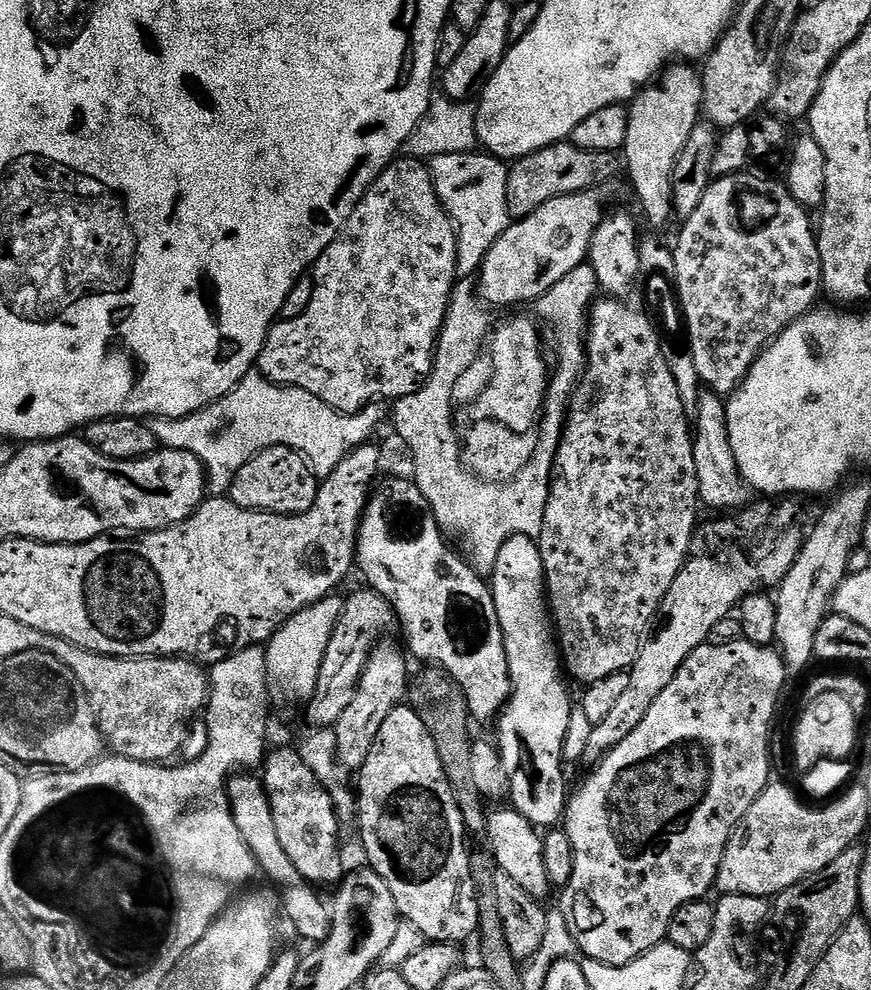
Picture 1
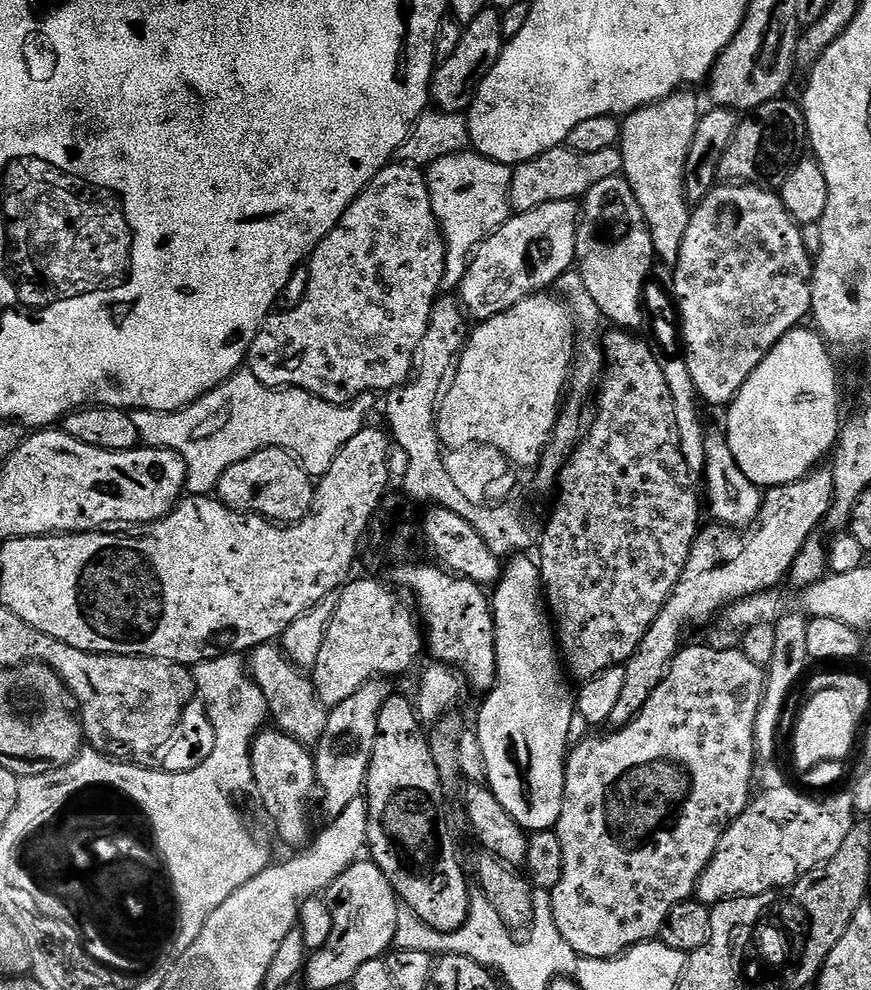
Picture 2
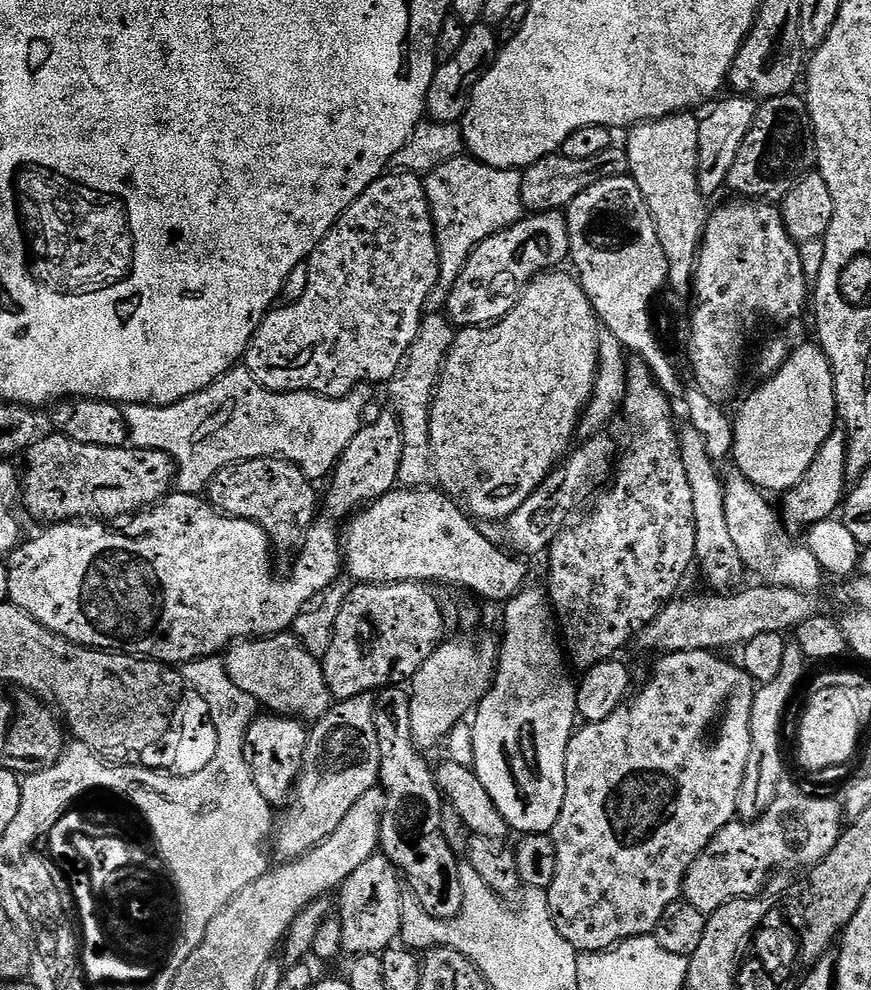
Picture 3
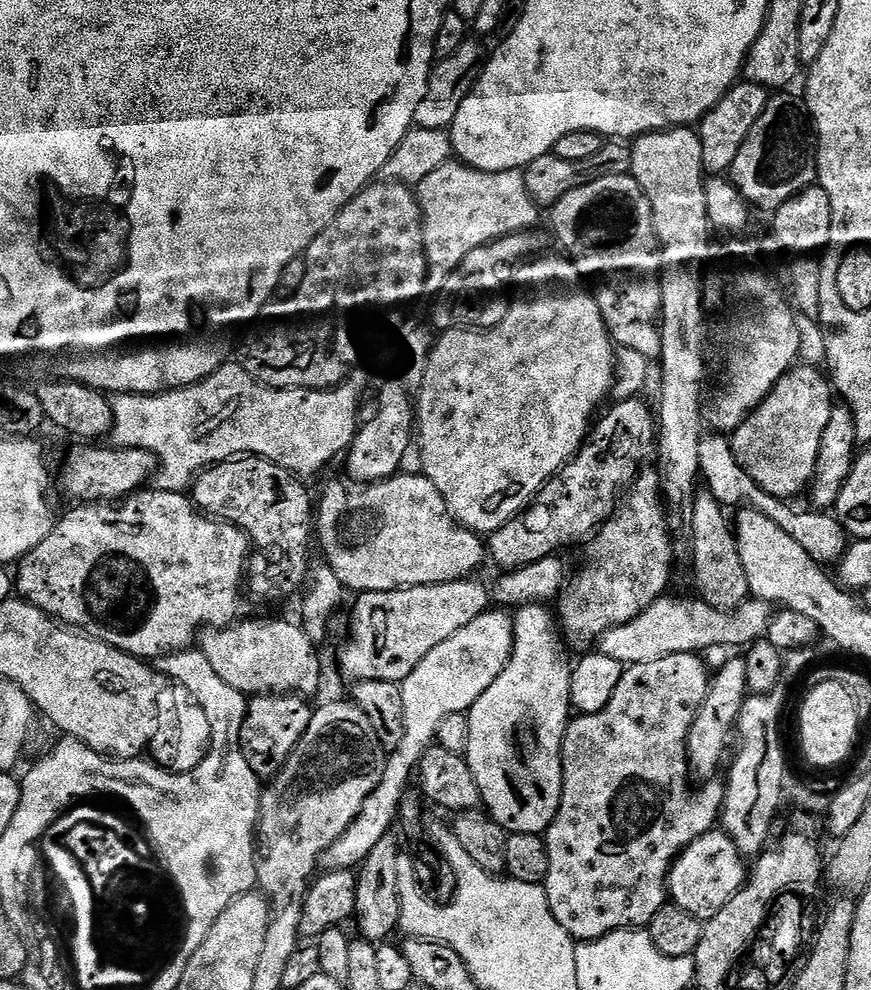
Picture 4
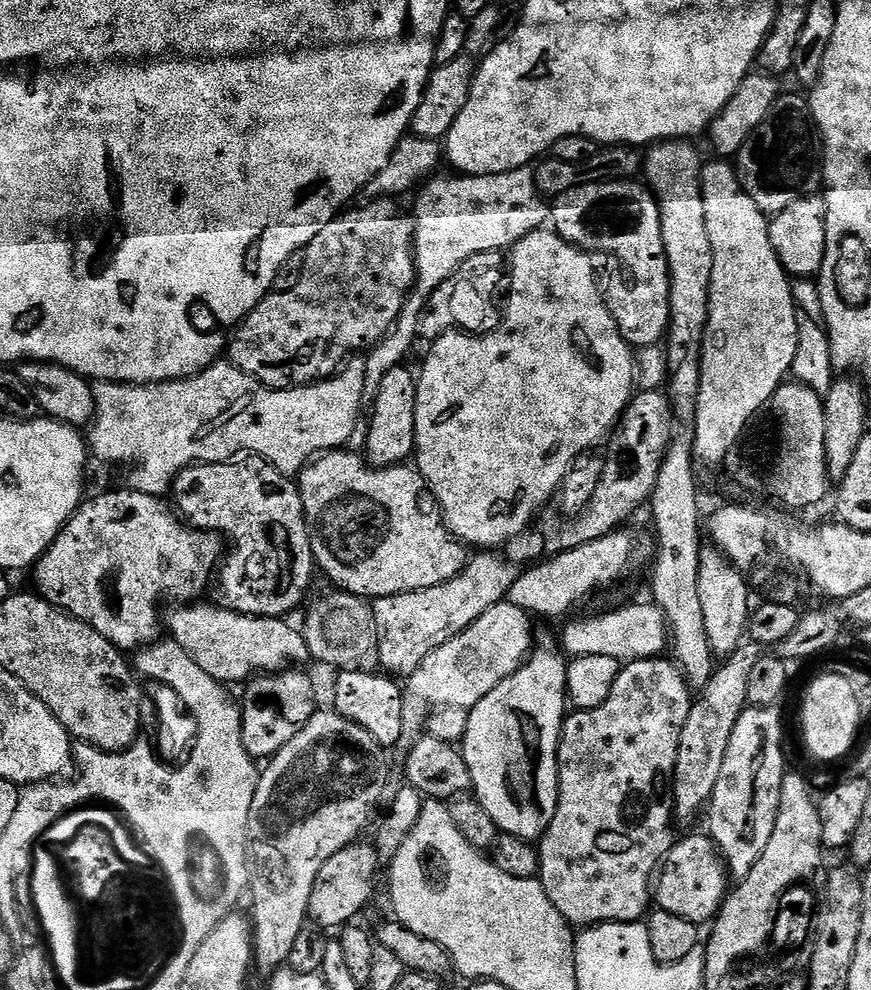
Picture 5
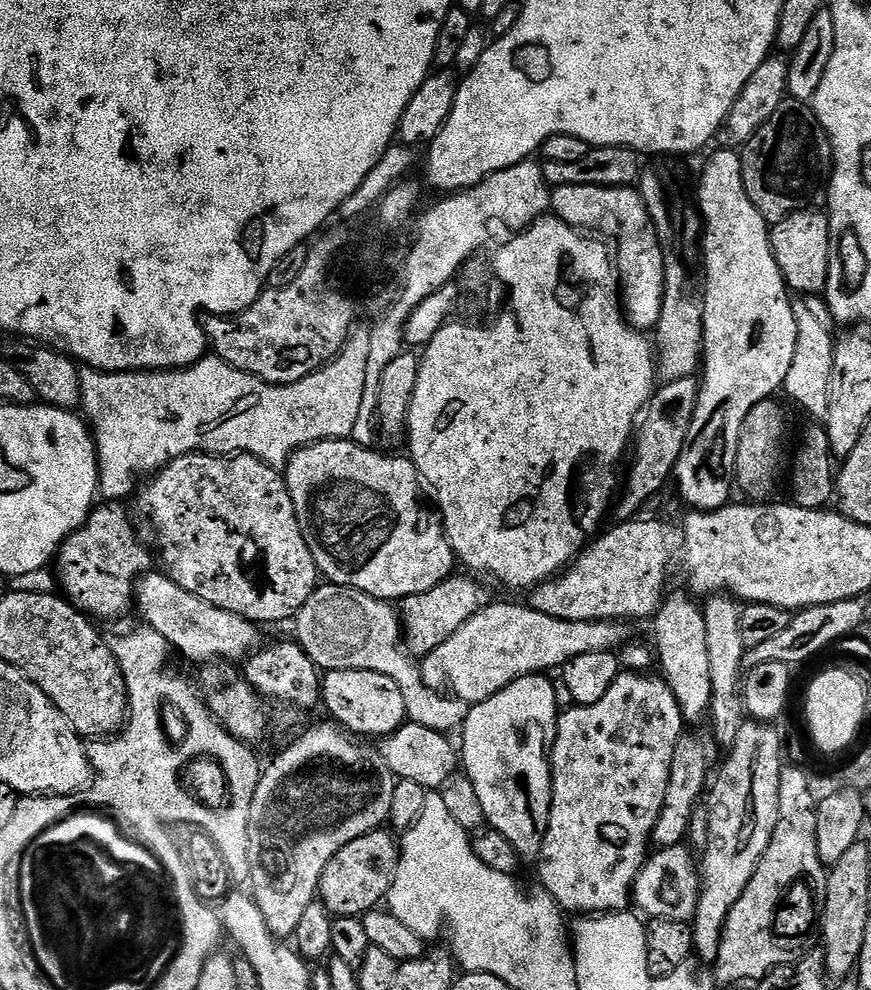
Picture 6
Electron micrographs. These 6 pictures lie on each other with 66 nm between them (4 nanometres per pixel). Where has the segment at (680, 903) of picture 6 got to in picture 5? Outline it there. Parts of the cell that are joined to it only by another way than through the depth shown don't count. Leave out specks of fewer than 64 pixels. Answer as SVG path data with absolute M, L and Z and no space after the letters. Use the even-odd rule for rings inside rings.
M707 835L677 839L671 850L664 855L664 862L654 880L655 907L662 912L678 914L678 918L686 918L686 922L691 924L707 925L715 920L724 897L730 891L728 880L730 881L730 873L724 859Z

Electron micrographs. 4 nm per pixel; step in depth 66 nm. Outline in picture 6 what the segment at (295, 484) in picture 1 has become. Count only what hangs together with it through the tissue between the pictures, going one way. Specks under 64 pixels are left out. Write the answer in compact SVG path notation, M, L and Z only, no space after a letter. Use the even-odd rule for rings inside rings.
M194 452L170 461L147 483L138 492L140 508L148 512L148 520L156 531L156 544L164 559L163 571L182 590L190 590L190 594L198 594L198 598L230 610L257 626L291 621L310 594L316 592L318 573L314 554L310 554L298 522L288 481L258 456L210 456L207 452Z

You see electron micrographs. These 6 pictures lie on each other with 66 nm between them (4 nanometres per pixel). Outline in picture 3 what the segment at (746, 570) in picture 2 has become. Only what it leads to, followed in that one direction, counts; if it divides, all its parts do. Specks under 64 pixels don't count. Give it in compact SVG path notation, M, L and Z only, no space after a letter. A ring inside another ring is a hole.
M833 427L832 433L818 446L818 454L814 454L814 462L802 474L796 484L787 489L784 496L784 512L782 508L782 524L785 529L801 528L807 530L812 525L831 520L841 511L846 489L849 487L850 478L846 474L846 458L848 457L848 439L844 429Z

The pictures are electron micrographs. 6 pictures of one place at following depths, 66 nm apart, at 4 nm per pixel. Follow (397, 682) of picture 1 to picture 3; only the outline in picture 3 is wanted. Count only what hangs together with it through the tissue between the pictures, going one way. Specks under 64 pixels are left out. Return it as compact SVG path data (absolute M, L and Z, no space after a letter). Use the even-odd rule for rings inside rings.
M371 695L355 696L349 700L333 703L321 720L311 725L308 734L308 745L304 755L304 765L300 776L296 779L295 789L283 809L284 812L275 817L274 831L270 837L270 848L277 861L287 862L305 856L314 850L323 840L328 840L342 826L342 818L350 814L354 802L366 794L366 790L377 787L380 779L380 747L378 746L378 730L374 718L374 699Z

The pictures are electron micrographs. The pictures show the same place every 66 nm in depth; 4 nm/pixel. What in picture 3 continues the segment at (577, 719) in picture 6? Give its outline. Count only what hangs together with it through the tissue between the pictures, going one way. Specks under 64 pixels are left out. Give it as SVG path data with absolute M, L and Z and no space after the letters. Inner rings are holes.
M699 648L693 652L670 652L661 655L660 665L656 673L648 680L648 685L640 693L633 695L627 702L621 704L610 718L593 724L585 723L573 732L570 742L566 746L566 798L562 802L562 810L558 814L558 822L550 833L554 842L554 850L558 850L558 870L554 873L554 882L546 889L548 894L548 909L552 915L554 926L570 946L576 948L577 953L601 952L611 948L613 944L620 944L635 936L651 936L658 926L658 918L666 906L681 899L684 891L684 879L706 846L727 824L737 819L736 803L740 793L740 783L746 770L746 762L750 762L750 746L752 735L748 719L752 713L752 703L756 697L757 685L749 678L747 672L739 663L731 664L728 660L719 660L717 653L712 650ZM724 708L724 721L716 732L716 741L712 748L703 744L704 735L708 727L716 720L716 715Z

